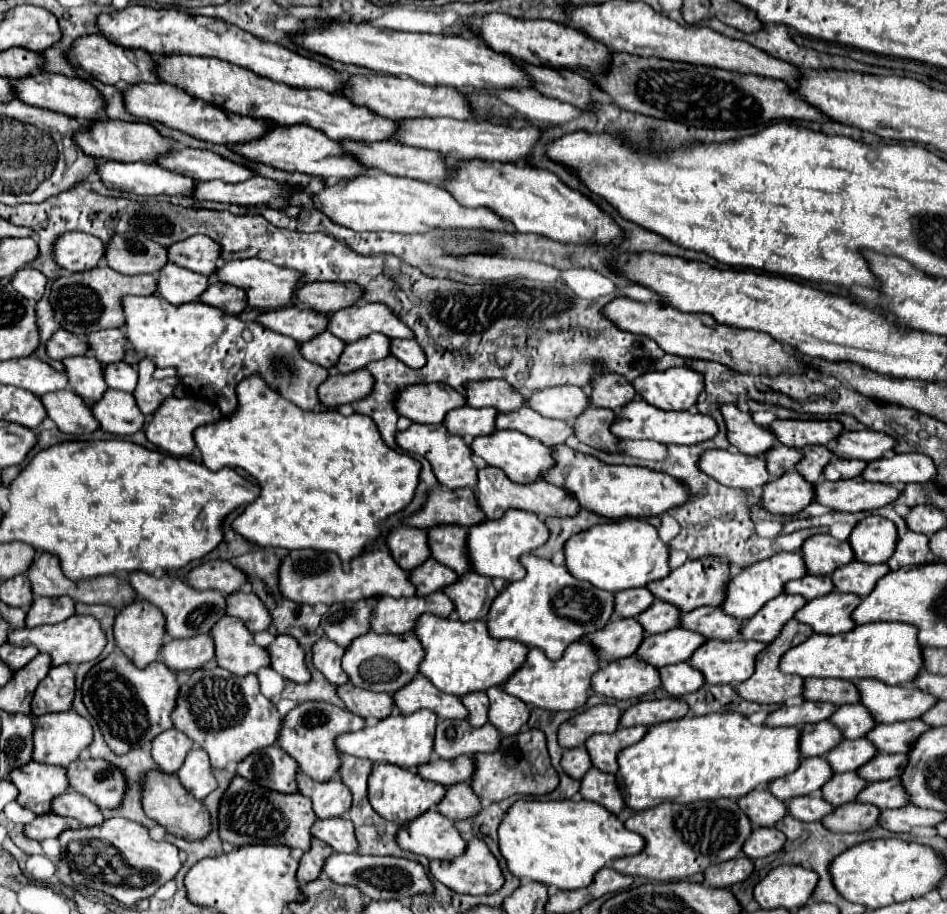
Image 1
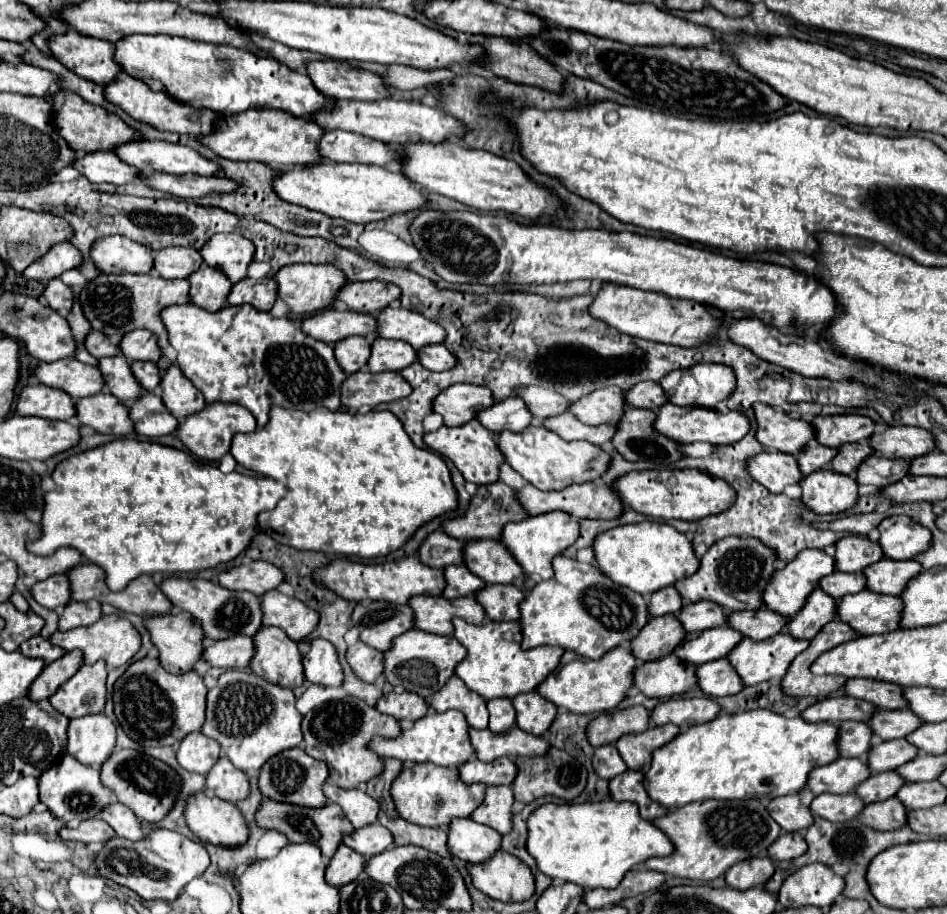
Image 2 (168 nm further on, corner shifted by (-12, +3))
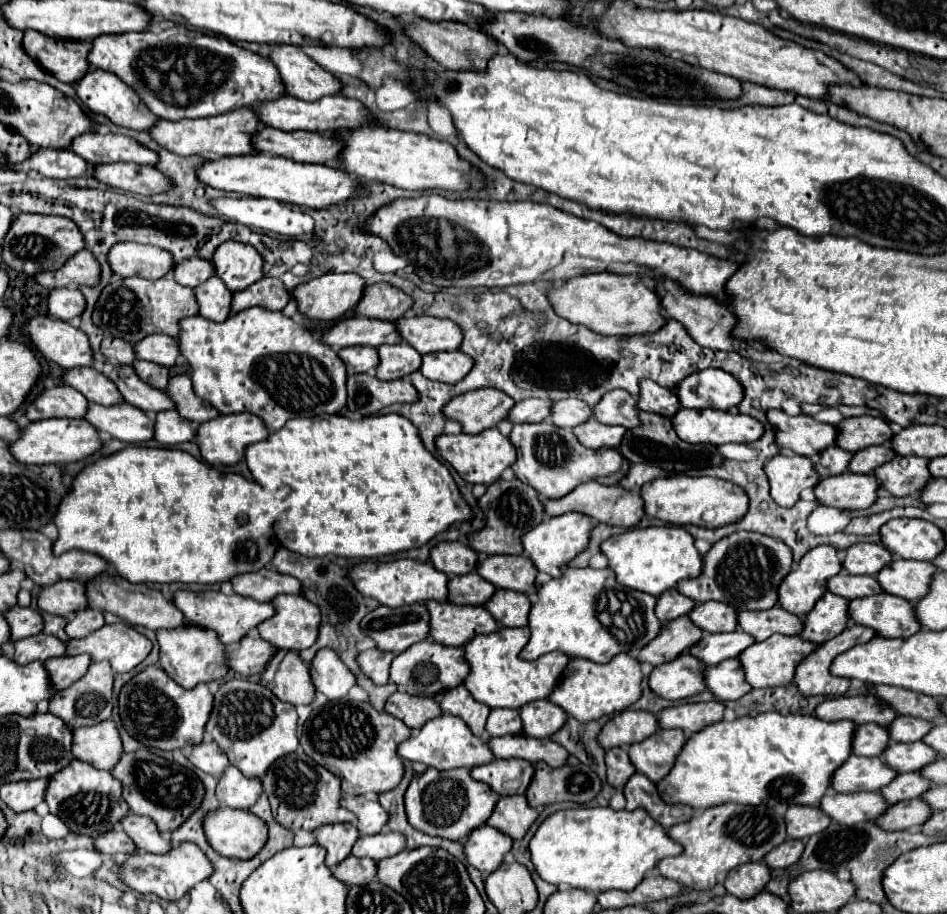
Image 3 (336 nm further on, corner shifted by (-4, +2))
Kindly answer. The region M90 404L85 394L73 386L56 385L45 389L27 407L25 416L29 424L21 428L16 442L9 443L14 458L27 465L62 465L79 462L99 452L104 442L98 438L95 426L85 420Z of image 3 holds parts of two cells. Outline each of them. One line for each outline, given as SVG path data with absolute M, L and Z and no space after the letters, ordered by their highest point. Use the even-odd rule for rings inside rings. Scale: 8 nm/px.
M56 385L45 389L34 399L26 410L30 422L50 418L85 419L91 404L85 394L68 385Z
M63 418L29 422L21 428L18 440L9 443L14 458L27 465L76 463L99 452L103 445L104 442L98 438L97 429L88 420Z

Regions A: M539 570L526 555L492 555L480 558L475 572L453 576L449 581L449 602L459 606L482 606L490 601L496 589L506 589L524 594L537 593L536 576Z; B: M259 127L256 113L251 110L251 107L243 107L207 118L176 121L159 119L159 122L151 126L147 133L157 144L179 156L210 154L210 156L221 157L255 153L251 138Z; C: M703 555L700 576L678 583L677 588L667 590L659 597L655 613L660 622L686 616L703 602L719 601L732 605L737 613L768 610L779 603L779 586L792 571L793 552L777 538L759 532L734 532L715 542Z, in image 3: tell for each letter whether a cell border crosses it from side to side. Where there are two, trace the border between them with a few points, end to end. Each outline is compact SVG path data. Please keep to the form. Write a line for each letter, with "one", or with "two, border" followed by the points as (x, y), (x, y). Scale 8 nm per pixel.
A: two, border (475, 572), (478, 572), (496, 588)
B: one
C: two, border (676, 588), (687, 596), (697, 604)

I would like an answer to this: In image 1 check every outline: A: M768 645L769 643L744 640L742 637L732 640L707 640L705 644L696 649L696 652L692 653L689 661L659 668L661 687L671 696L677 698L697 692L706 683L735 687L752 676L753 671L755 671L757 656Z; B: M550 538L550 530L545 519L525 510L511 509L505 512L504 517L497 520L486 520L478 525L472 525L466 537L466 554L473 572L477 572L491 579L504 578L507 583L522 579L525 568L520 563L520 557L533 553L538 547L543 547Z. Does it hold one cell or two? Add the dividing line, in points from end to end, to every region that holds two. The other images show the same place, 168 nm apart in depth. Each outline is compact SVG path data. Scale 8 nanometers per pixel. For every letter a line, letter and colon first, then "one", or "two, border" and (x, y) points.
A: two, border (688, 663), (695, 667), (707, 682)
B: one

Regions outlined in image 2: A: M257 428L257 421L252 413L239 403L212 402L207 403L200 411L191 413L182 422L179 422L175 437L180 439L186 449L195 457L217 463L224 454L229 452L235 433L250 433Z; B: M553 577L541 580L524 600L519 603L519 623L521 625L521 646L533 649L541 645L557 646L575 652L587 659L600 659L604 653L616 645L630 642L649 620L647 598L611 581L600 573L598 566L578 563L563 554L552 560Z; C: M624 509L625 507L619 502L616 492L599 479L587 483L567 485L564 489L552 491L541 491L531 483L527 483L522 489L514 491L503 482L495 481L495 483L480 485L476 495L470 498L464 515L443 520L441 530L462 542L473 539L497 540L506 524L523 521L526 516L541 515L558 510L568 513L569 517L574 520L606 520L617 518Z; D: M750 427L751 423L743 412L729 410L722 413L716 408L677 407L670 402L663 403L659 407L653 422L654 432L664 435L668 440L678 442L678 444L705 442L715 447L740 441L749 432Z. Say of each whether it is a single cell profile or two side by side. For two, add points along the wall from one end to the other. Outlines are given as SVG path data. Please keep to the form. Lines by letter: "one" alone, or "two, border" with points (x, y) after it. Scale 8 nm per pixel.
A: one
B: one
C: two, border (515, 491), (515, 499), (527, 515)
D: one

